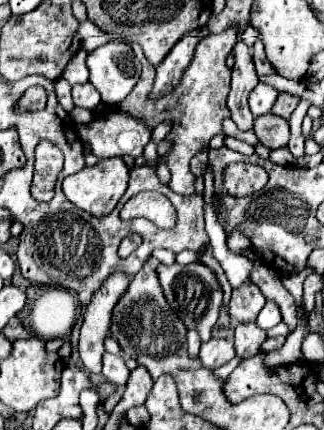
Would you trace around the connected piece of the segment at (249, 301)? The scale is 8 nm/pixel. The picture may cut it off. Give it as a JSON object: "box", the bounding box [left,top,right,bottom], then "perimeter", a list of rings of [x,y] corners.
{"box":[228,282,266,324],"perimeter":[[[244,282],[240,288],[232,290],[228,312],[236,324],[254,322],[260,310],[264,308],[264,304],[266,304],[266,298],[262,296],[262,292],[254,284]]]}

